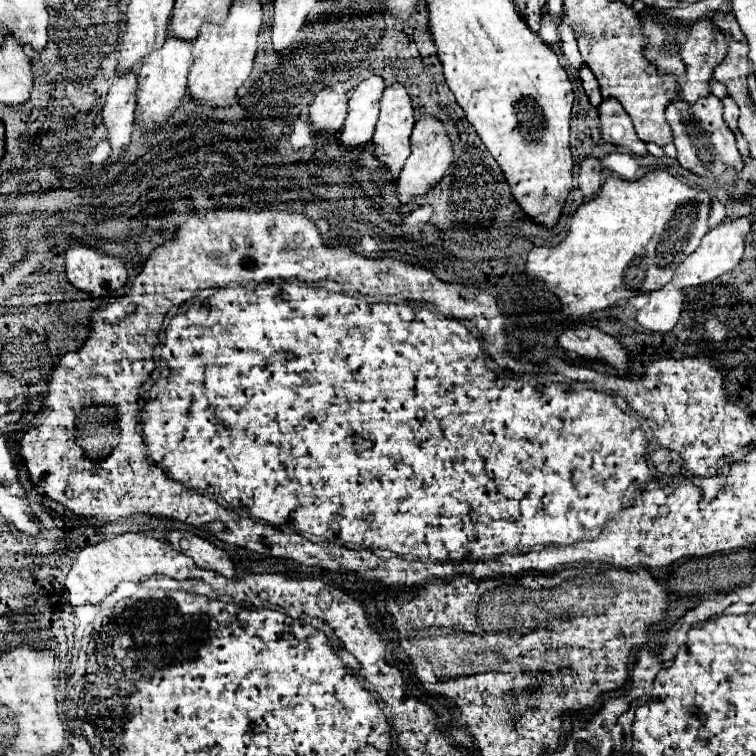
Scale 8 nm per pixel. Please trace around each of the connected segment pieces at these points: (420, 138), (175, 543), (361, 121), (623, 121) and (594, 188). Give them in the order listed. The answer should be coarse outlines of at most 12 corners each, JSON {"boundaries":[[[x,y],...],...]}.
{"boundaries":[[[416,122],[396,186],[400,204],[426,196],[452,162],[442,122]],[[168,532],[198,568],[238,576],[224,550],[192,532]],[[370,76],[348,94],[338,142],[372,142],[384,80]],[[612,98],[598,110],[604,142],[648,154],[630,118]],[[586,158],[578,172],[578,188],[592,198],[602,188],[602,166]]]}

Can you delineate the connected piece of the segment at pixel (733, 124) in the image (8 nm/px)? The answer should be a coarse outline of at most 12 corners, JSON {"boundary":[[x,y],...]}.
{"boundary":[[724,98],[724,122],[736,132],[738,106],[732,98]]}

